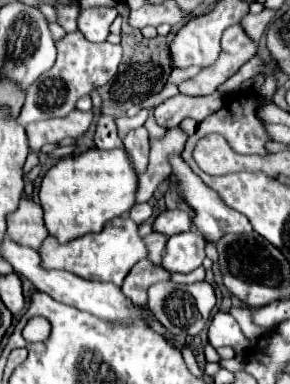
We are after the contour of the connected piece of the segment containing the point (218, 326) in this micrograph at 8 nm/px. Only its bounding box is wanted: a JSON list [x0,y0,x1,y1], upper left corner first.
[208,311,250,353]

